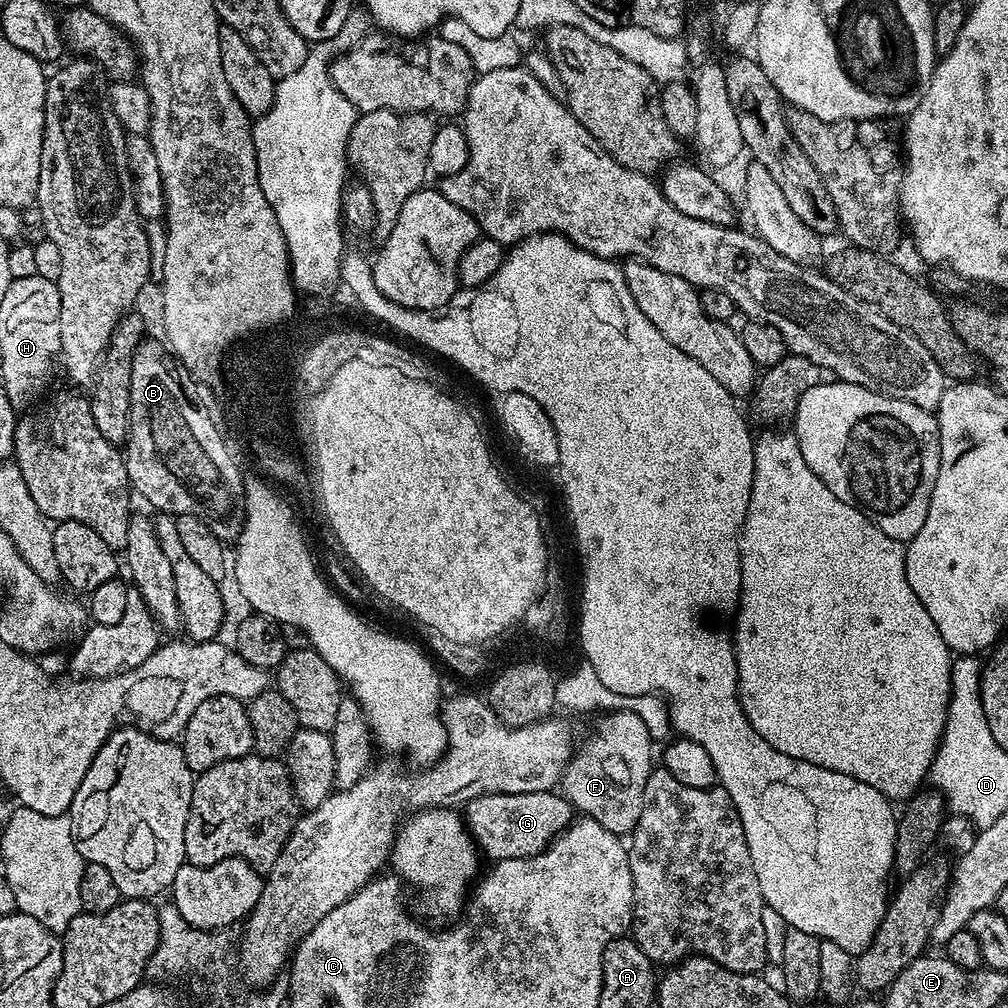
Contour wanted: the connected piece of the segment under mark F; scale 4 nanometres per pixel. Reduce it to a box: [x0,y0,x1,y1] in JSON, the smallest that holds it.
[562,711,654,837]

